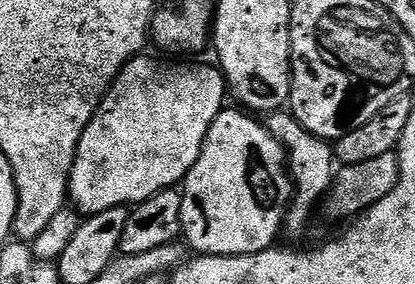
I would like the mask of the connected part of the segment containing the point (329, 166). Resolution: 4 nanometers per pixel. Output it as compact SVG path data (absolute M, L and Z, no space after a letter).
M289 111L272 114L268 118L267 128L269 134L285 148L289 176L293 178L293 199L289 202L289 212L285 215L283 229L286 234L301 237L305 233L305 228L313 221L313 212L316 209L318 212L323 198L335 180L335 149L330 142L311 135L311 131L301 126Z

